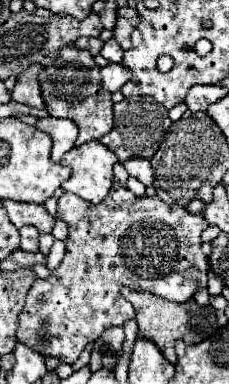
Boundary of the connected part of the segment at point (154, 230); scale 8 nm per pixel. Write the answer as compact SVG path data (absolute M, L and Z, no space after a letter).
M114 183L110 195L106 195L106 199L98 205L86 203L84 199L64 191L64 195L58 199L56 217L68 225L68 237L64 239L66 255L48 279L34 279L26 295L24 309L18 315L16 329L16 339L44 357L58 357L72 365L84 347L96 341L106 327L122 325L124 321L134 319L134 307L130 307L130 303L126 303L120 295L122 287L146 289L176 303L192 299L196 287L206 287L208 257L200 247L202 231L208 227L208 223L202 219L202 215L192 215L180 205L166 205L156 195L138 197L125 186Z

